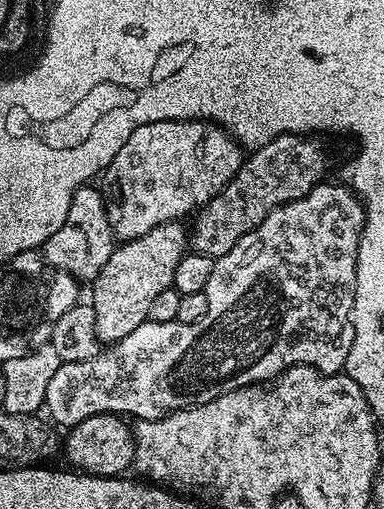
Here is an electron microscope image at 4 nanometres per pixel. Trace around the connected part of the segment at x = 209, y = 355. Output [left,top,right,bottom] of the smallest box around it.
[44,184,366,428]

